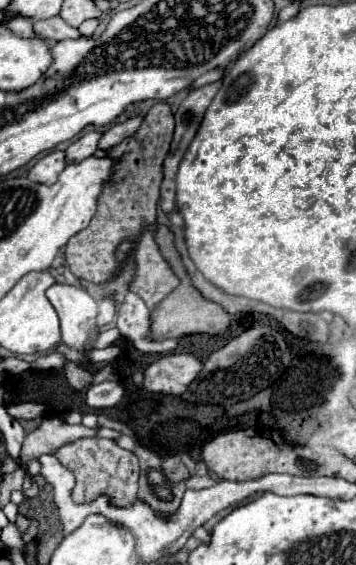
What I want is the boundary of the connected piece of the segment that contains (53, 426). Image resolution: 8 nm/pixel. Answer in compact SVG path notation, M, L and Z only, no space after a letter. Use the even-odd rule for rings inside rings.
M43 418L43 424L27 434L21 450L21 460L27 464L29 460L41 454L55 454L63 444L95 436L99 428L85 428L83 424L67 424L61 418Z

